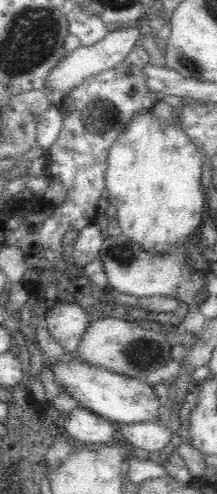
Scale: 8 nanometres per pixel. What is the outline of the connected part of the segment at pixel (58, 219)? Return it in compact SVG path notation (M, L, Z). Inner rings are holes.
M138 46L122 67L94 75L74 89L66 101L60 105L62 127L58 141L48 149L47 175L50 180L58 178L67 189L67 196L56 211L40 227L39 242L46 260L54 270L67 270L66 258L62 256L64 247L62 237L71 229L82 230L96 221L98 199L105 195L104 168L107 167L107 156L112 143L116 142L121 132L128 126L137 112L153 110L155 106L153 93L146 86L142 67L150 61L148 53ZM132 91L136 93L133 94Z

